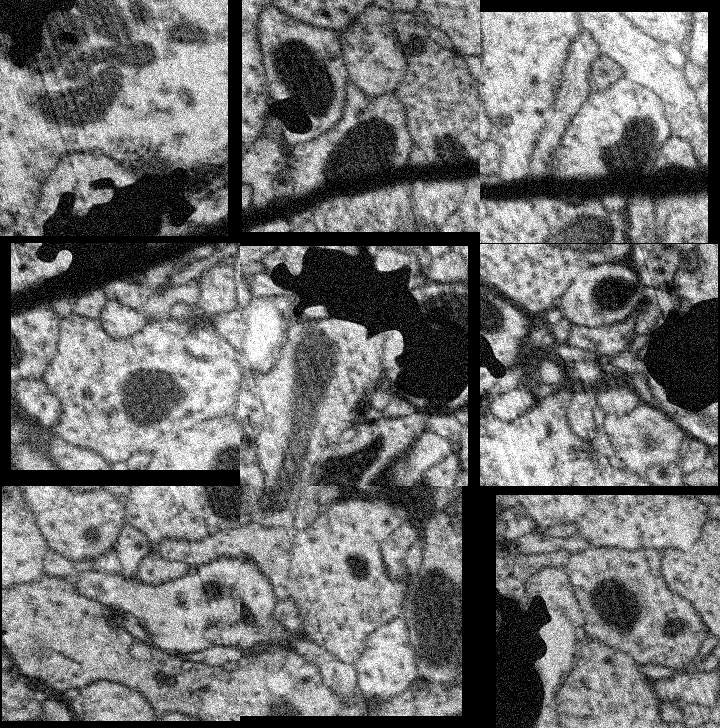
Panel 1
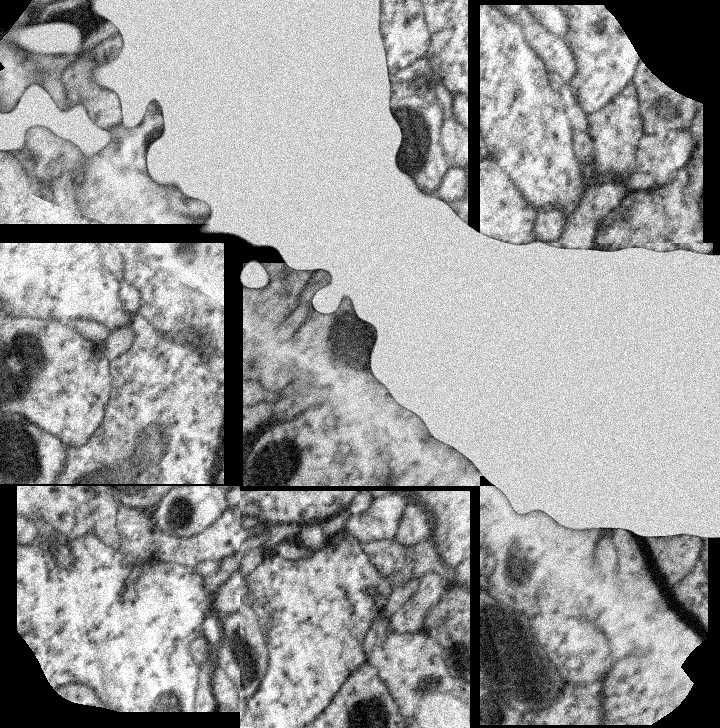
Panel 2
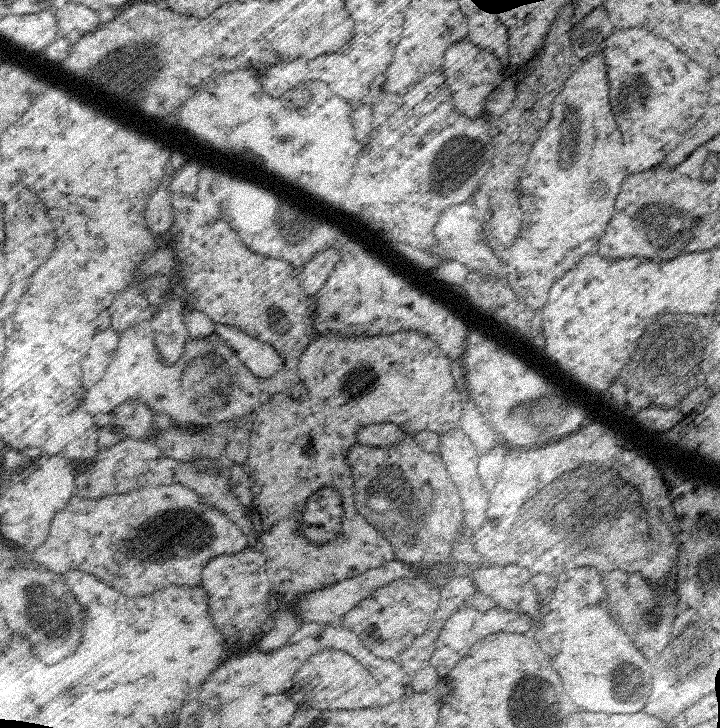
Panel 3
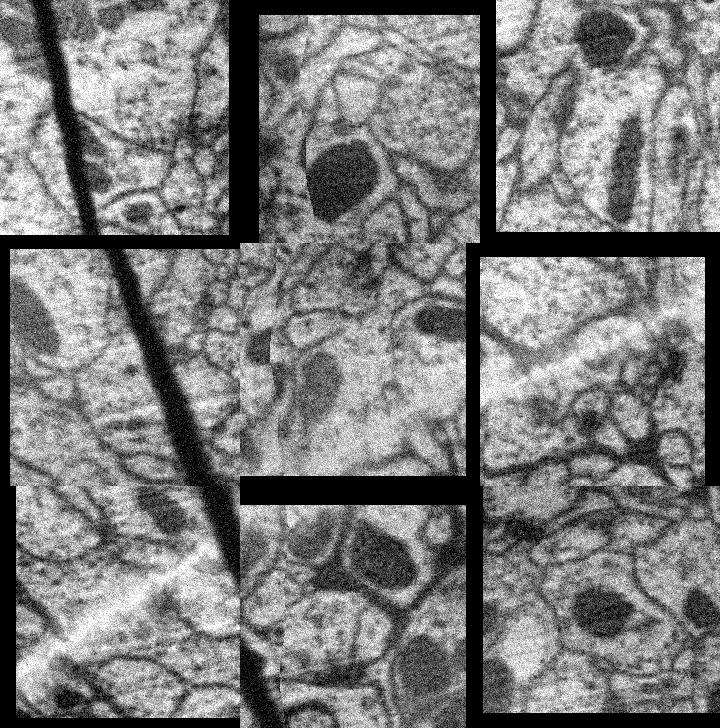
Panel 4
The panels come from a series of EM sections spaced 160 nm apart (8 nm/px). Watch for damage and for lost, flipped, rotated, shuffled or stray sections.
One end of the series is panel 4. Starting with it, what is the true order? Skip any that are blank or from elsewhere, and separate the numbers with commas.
4, 1, 2, 3

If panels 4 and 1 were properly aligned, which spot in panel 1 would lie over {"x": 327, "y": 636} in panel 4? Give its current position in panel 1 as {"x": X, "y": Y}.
{"x": 343, "y": 567}

